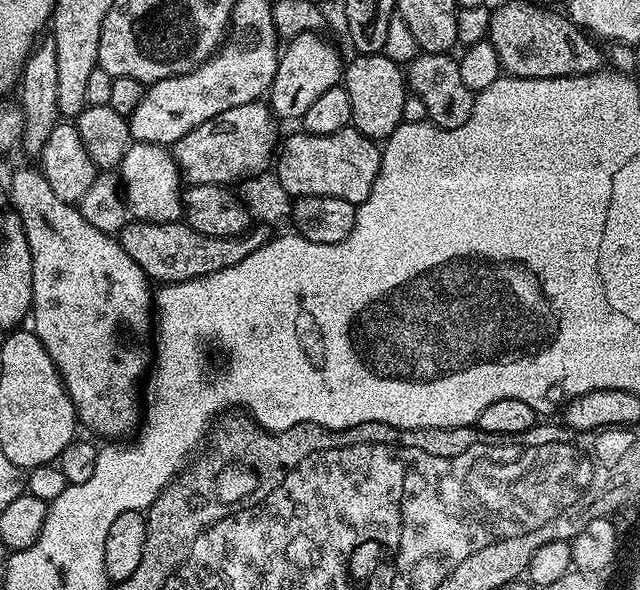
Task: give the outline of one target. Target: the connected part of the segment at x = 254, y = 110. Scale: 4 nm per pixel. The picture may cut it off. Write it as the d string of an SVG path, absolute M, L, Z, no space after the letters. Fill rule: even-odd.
M263 102L233 106L233 110L225 110L209 118L209 122L201 122L201 126L189 130L189 134L173 146L173 159L182 179L188 185L231 186L234 180L239 182L252 174L262 173L277 148L275 124L276 117Z

